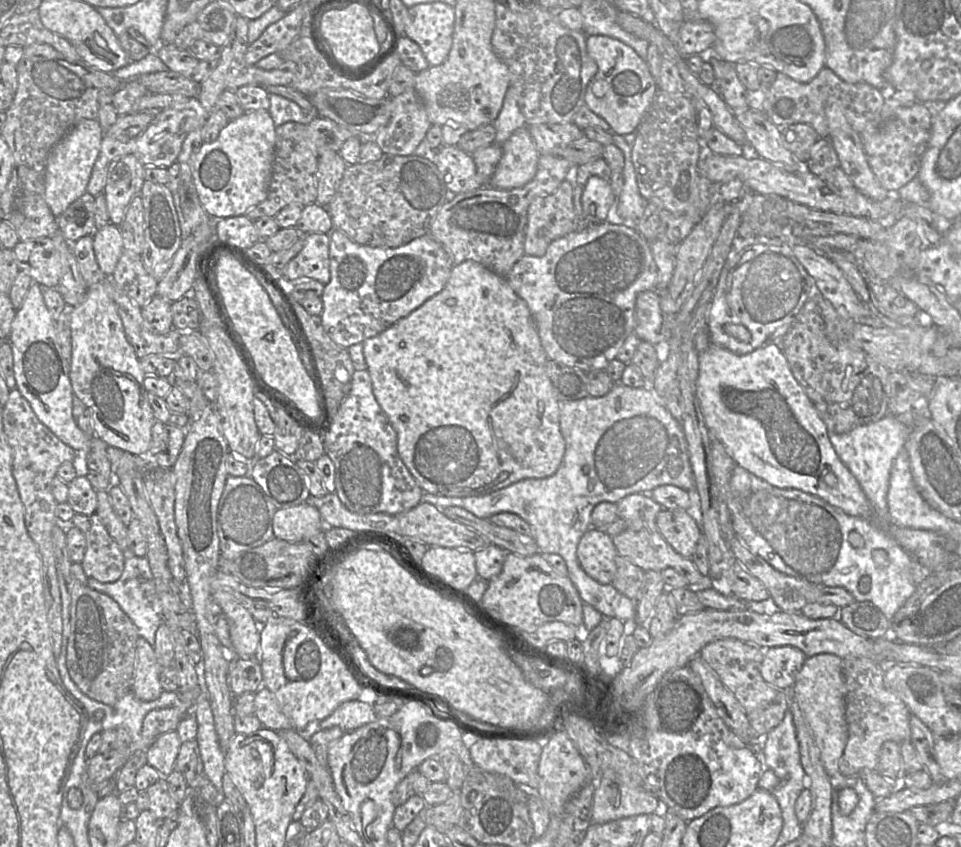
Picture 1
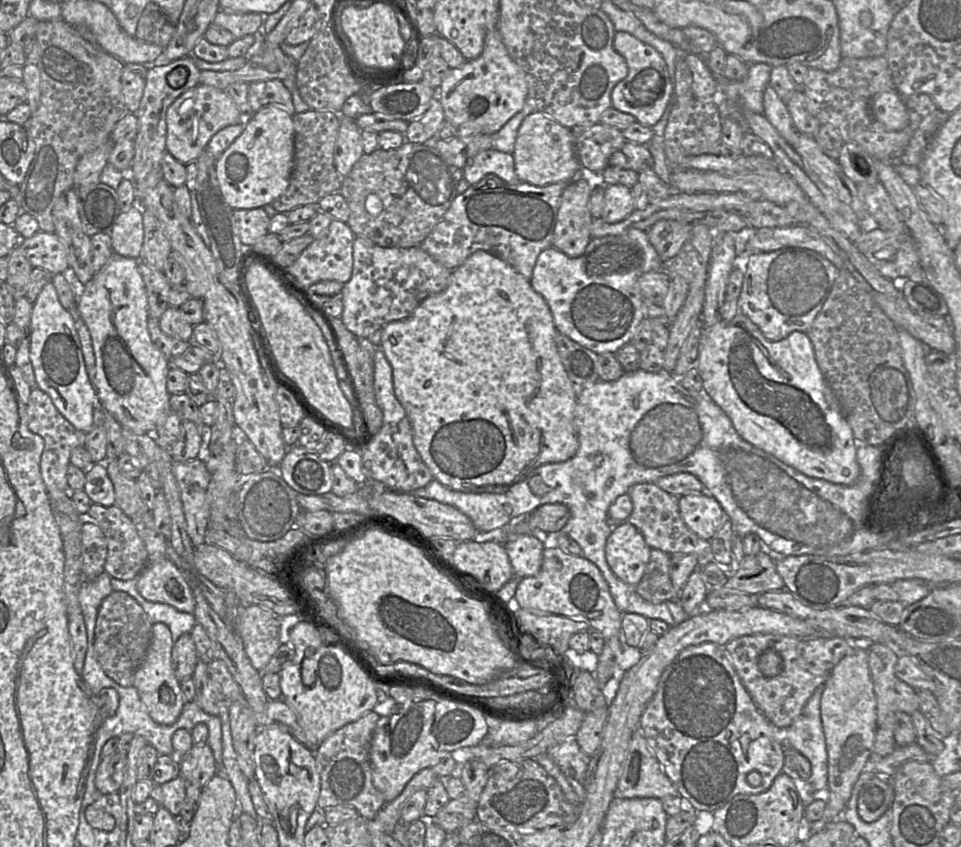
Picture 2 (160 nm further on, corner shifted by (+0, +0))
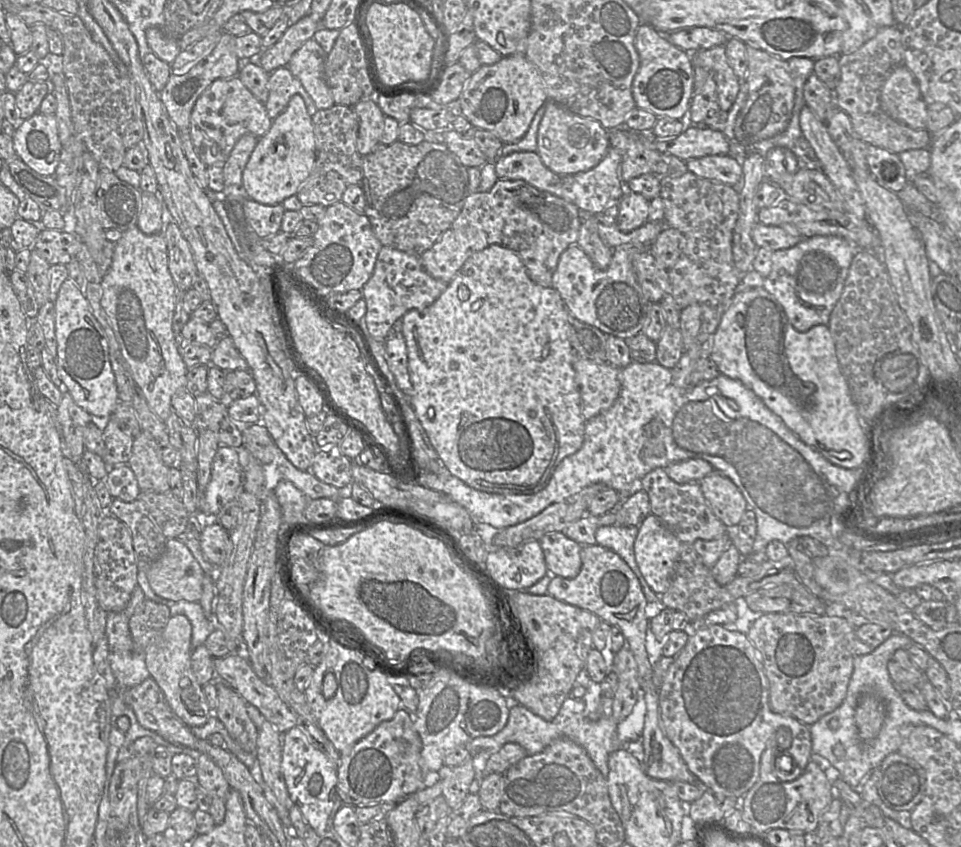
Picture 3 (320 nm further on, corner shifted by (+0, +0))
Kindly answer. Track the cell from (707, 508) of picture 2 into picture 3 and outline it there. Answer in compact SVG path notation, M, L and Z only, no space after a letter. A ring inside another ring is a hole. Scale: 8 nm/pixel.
M713 470L699 483L703 496L715 516L727 528L737 525L748 506L742 492L733 481Z

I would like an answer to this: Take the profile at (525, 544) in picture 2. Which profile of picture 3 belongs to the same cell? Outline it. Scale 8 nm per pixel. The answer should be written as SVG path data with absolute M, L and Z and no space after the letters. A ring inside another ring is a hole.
M552 532L538 540L544 554L548 573L557 577L575 578L581 569L583 546L563 534Z

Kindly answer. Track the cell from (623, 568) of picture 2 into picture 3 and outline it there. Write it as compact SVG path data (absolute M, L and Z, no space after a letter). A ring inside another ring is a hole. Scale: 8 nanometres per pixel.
M648 515L639 524L635 561L641 577L656 594L668 590L682 545L654 515Z

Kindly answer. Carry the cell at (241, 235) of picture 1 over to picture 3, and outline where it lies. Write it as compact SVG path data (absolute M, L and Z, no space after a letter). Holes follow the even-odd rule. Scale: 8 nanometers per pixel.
M245 199L243 210L248 225L261 238L280 232L285 209L282 204L264 205L252 199Z

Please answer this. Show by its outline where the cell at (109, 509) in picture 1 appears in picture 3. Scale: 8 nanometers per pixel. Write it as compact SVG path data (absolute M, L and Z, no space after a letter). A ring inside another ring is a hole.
M140 432L134 438L132 452L127 466L133 471L140 491L168 492L180 482L180 463L172 463L172 467L163 462L163 451L155 439L147 432Z

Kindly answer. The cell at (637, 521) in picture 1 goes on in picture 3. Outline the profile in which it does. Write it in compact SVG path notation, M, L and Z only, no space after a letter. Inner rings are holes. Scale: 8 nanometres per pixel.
M656 468L641 478L640 485L640 491L648 494L650 514L659 518L683 544L712 540L727 531L727 527L715 516L704 498L699 481L678 484L667 475L664 468Z

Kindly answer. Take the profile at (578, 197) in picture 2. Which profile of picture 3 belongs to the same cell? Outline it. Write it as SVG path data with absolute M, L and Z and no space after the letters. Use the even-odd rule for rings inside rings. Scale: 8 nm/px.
M583 215L576 245L585 252L596 268L604 270L609 266L613 248L600 238L594 215Z

